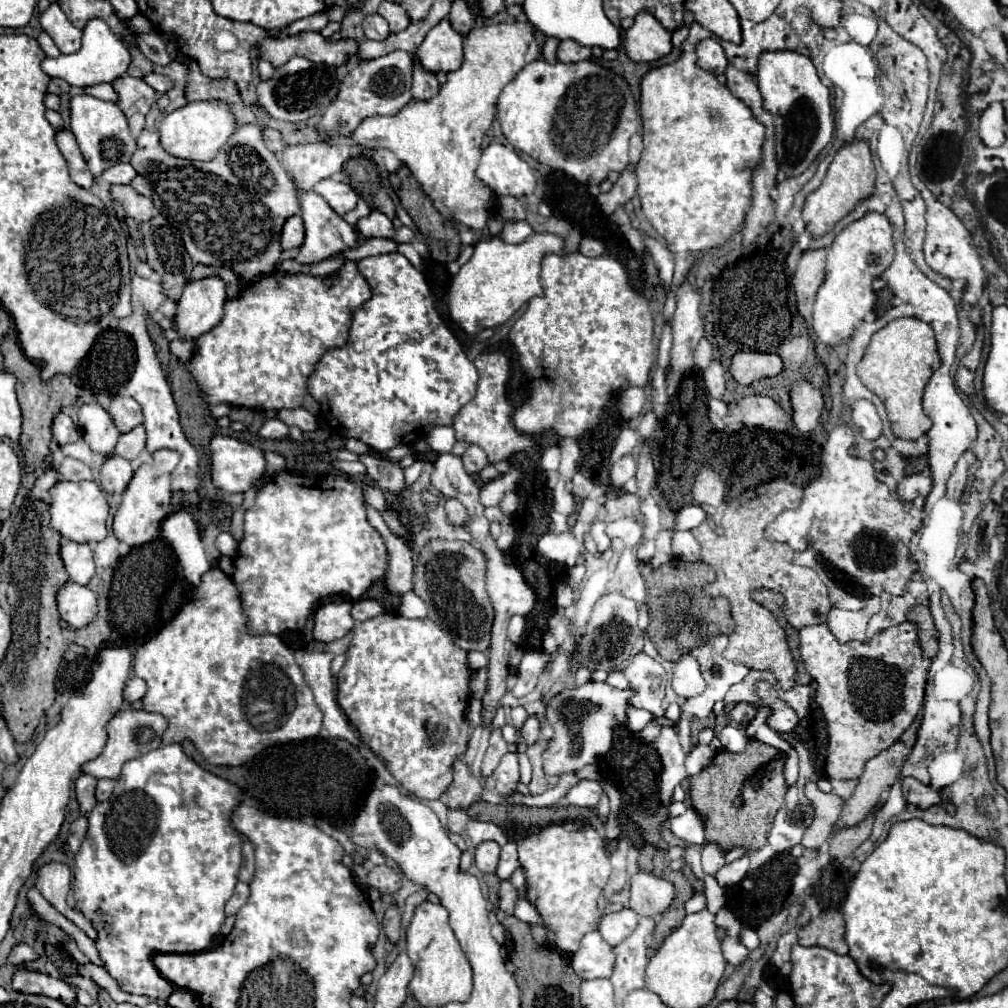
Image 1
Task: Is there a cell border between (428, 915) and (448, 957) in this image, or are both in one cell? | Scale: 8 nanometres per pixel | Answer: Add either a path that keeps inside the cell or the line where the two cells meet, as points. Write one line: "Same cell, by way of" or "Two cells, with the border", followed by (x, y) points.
Same cell, by way of (443, 938)

